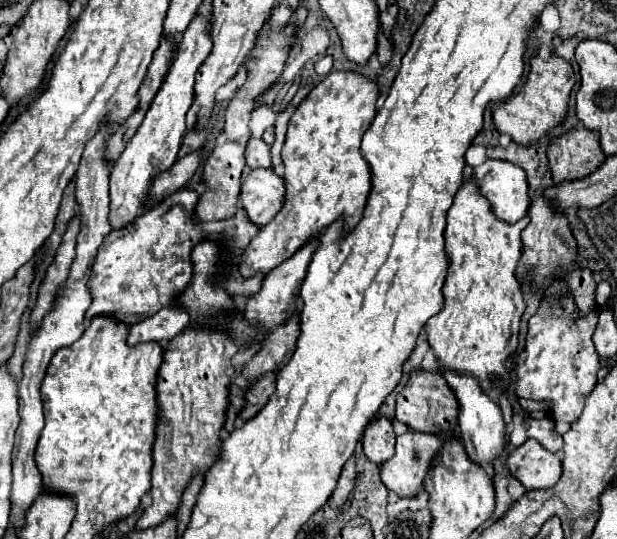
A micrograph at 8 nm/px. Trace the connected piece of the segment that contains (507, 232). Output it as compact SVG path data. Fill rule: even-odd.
M467 181L461 191L455 195L453 199L453 205L451 209L447 211L447 229L445 229L445 253L447 253L447 261L449 261L449 267L447 267L447 277L445 277L445 285L443 285L443 297L445 297L445 307L443 311L439 311L439 315L431 317L425 325L425 331L427 331L427 341L431 345L431 351L435 355L435 361L437 361L437 369L439 371L453 371L453 373L465 373L465 375L473 375L475 379L479 379L479 385L483 389L483 393L493 401L497 403L497 399L507 393L507 389L513 385L513 379L511 379L511 373L507 369L507 359L517 351L517 345L519 345L519 321L521 321L521 315L525 311L525 301L523 301L523 293L521 293L521 283L517 281L515 277L515 267L517 267L517 261L521 257L521 231L527 227L529 223L529 217L523 217L521 221L517 223L503 223L499 221L491 209L489 209L489 203L479 195L479 189L475 187L473 181Z

